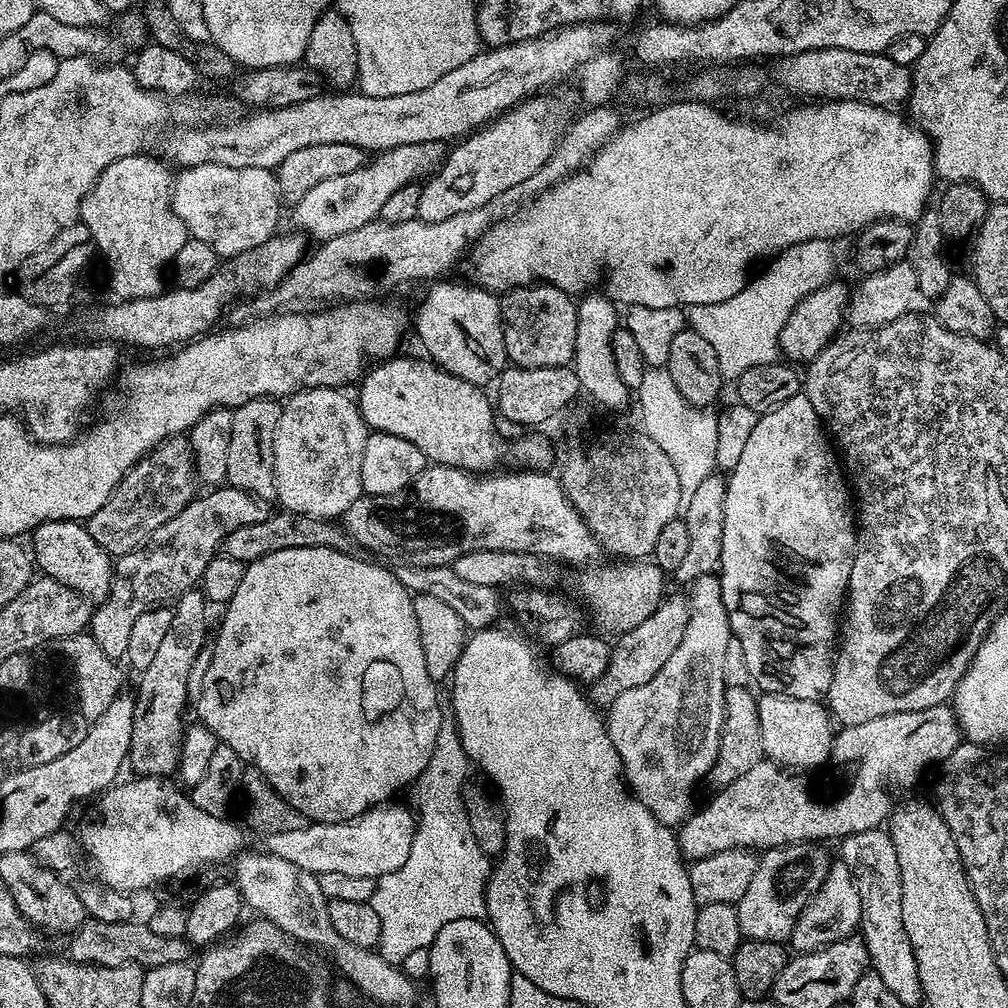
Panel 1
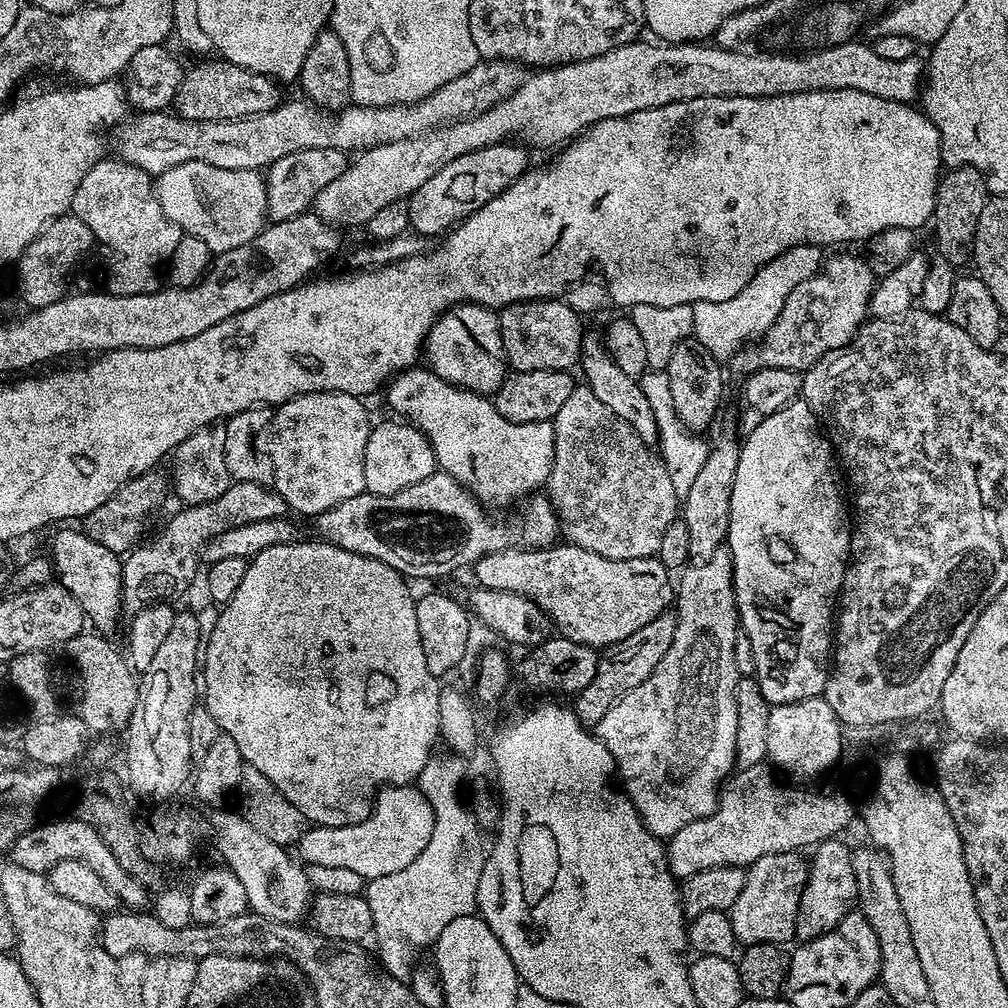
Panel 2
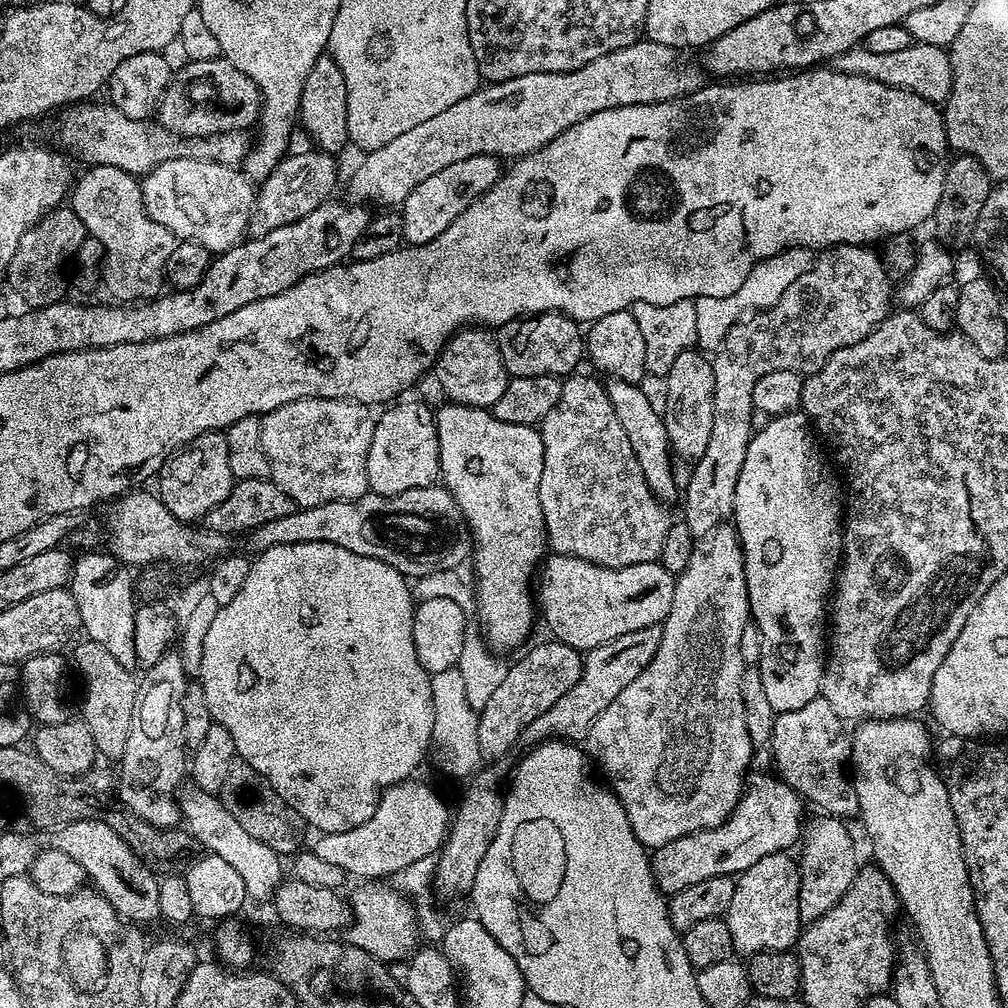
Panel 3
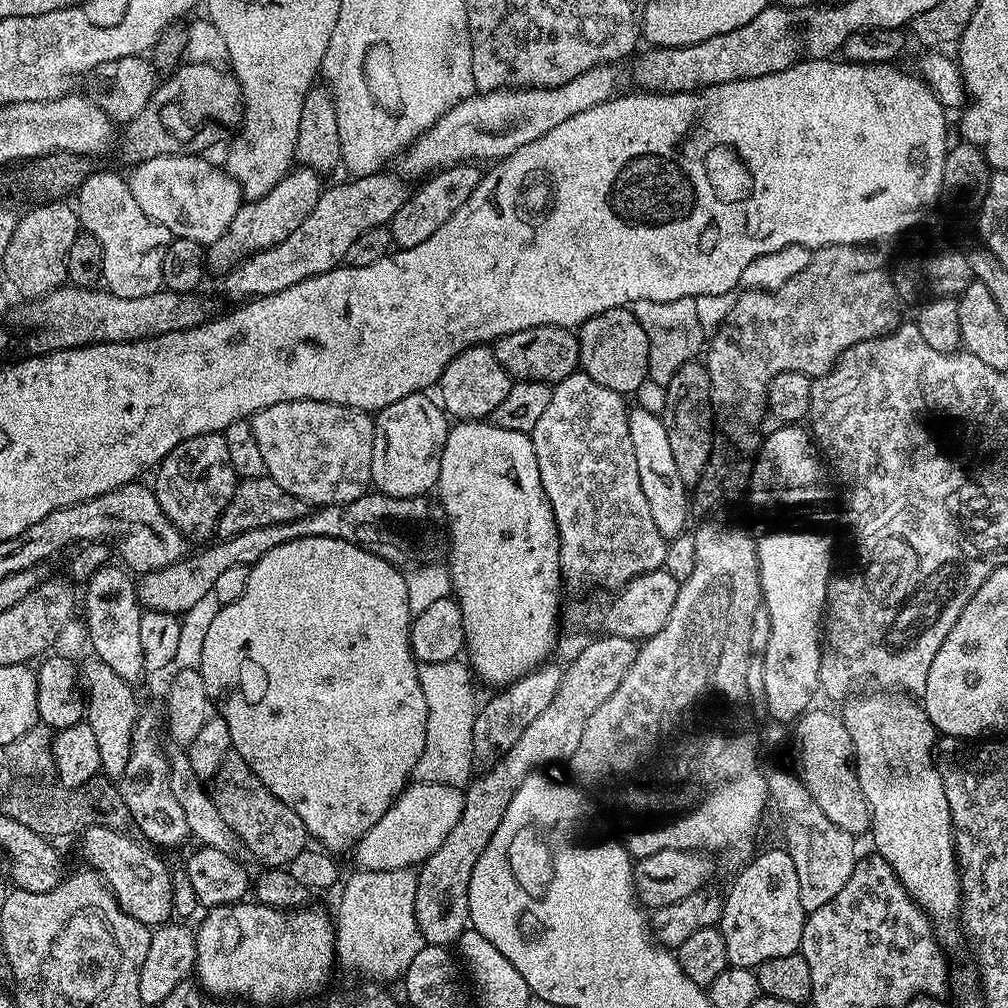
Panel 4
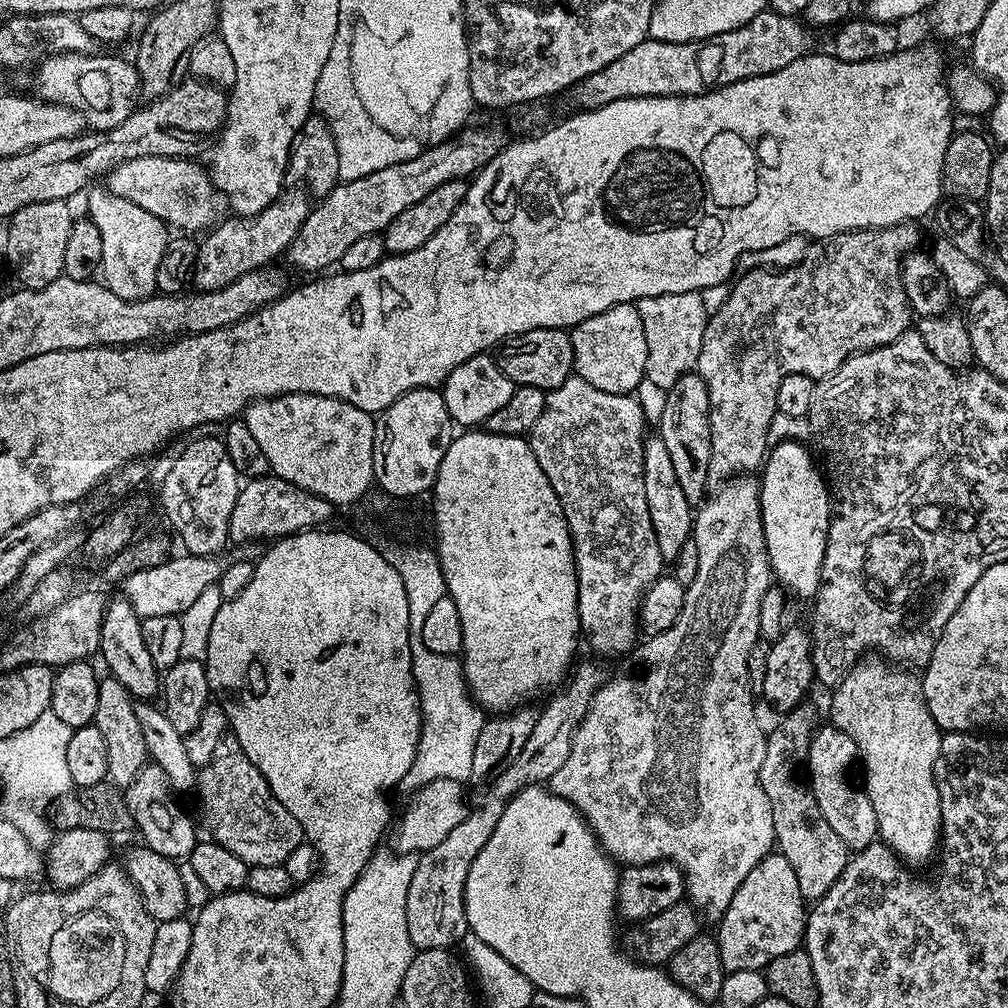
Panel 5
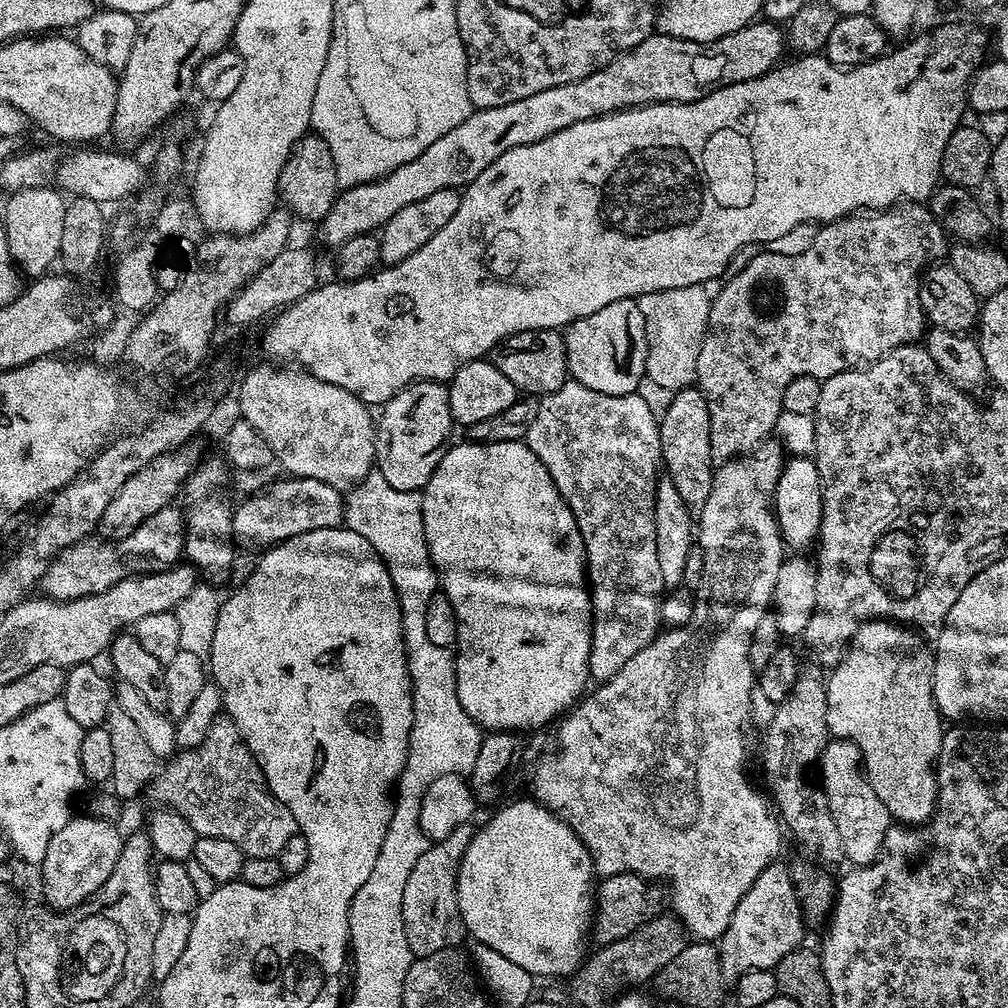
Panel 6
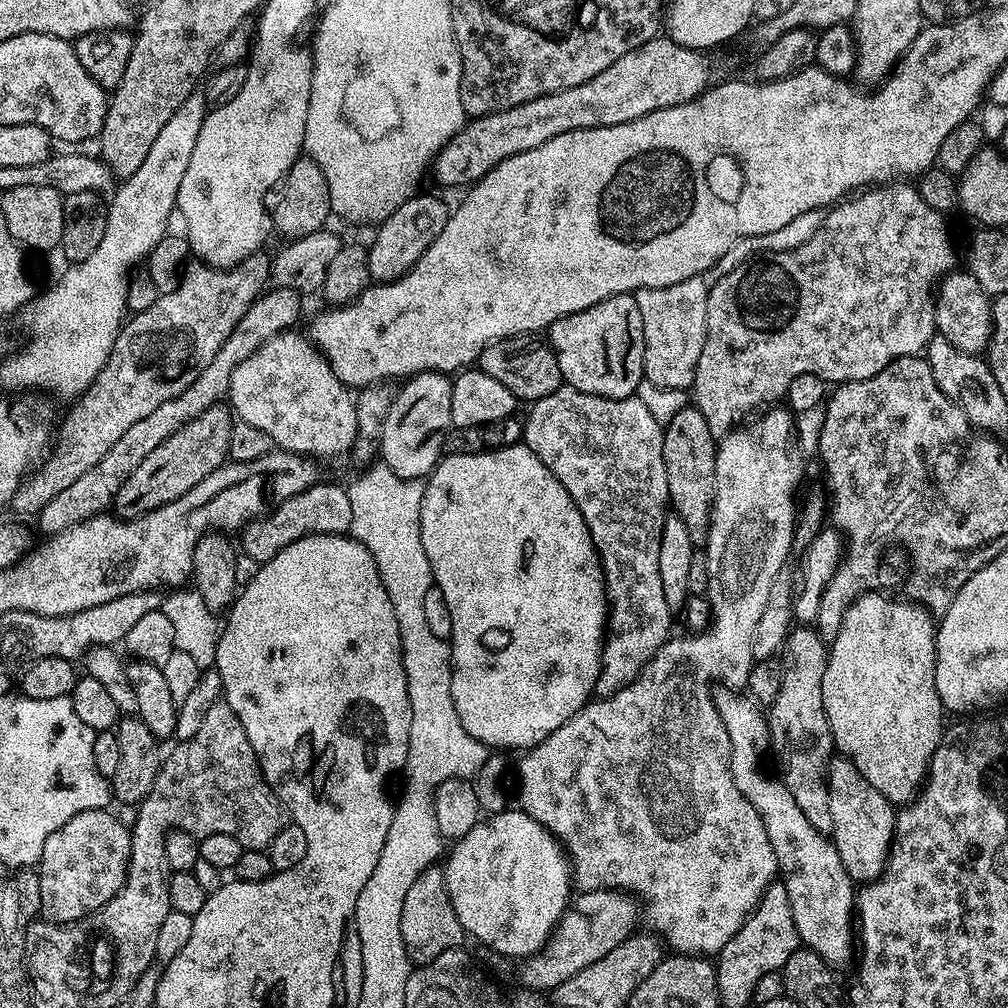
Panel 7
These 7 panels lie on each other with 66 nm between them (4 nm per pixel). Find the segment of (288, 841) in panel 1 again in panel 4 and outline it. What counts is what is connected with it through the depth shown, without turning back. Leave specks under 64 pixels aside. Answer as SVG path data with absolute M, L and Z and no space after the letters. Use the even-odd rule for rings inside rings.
M412 782L405 787L404 791L397 796L396 801L388 807L386 814L366 830L366 834L361 840L357 840L354 845L356 860L361 869L370 872L385 872L395 868L412 868L424 863L446 842L446 834L458 826L458 818L462 818L462 806L464 805L463 791L456 784L422 784Z

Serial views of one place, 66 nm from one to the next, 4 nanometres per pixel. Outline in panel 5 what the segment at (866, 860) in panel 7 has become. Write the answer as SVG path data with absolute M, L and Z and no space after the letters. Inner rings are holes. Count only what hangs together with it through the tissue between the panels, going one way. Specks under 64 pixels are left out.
M831 726L817 727L816 733L812 735L806 761L806 783L818 802L818 810L822 810L822 818L830 822L834 834L842 838L849 850L870 846L878 836L878 814L874 814L874 802L870 802L863 787L856 785L855 788L852 785L852 776L848 773L855 760L857 763L858 753L850 734Z

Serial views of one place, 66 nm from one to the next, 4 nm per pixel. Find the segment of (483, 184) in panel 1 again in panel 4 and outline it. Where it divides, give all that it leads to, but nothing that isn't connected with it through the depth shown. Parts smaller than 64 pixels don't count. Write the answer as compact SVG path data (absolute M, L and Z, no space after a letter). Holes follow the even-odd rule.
M469 162L456 164L452 168L429 175L421 183L425 184L417 192L415 189L409 195L408 201L398 210L398 214L394 214L390 225L393 245L397 249L402 249L419 246L421 242L426 242L426 238L430 238L430 234L434 234L434 230L438 230L438 226L444 225L454 215L454 210L458 210L458 206L462 206L462 202L466 202L466 198L470 198L470 194L474 194L474 186L478 186L482 175L481 169L476 168L479 167L475 163Z

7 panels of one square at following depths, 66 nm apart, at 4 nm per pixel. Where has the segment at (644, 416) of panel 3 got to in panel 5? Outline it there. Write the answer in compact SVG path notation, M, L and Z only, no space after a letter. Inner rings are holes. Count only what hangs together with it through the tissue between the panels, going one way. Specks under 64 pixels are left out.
M652 434L644 441L642 470L646 482L646 502L650 506L650 523L654 526L654 538L658 538L658 550L662 550L665 562L673 562L681 553L682 546L692 539L694 523L694 505L686 498L678 477L674 475L670 454L666 451L666 442L658 434Z

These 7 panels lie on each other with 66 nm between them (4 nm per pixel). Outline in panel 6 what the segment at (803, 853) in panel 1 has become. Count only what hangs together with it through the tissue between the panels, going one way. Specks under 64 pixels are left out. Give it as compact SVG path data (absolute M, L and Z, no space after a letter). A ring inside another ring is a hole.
M777 862L766 866L766 870L762 870L762 874L758 874L758 878L754 880L754 886L750 886L750 890L746 890L746 894L742 896L742 902L738 902L738 910L734 910L734 918L730 918L730 926L726 926L726 930L720 935L718 947L720 950L720 965L722 966L722 974L725 981L735 982L739 976L754 970L766 970L767 968L775 969L778 962L782 962L782 958L786 958L786 954L790 954L790 950L801 947L804 936L804 924L806 925L806 917L800 910L800 899L796 893L796 884L792 880L792 869L784 862Z

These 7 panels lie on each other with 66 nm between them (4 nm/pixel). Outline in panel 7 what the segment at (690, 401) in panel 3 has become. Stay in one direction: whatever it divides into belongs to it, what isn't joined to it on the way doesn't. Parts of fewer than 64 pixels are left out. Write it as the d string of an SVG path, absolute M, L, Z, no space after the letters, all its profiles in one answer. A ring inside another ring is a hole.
M695 406L678 410L670 422L663 425L664 441L662 458L666 462L666 482L668 498L674 514L686 522L693 544L705 543L708 527L712 521L712 507L716 493L716 449L717 437L710 434L706 418Z

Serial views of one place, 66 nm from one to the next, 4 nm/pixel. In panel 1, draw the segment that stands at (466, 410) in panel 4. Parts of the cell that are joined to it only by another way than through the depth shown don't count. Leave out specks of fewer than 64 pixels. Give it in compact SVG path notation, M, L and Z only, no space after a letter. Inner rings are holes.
M440 284L430 289L416 316L414 312L414 328L416 324L420 344L428 351L425 353L432 363L466 382L488 386L488 383L491 385L499 381L500 375L510 364L500 313L502 300L499 295L484 288L471 287Z

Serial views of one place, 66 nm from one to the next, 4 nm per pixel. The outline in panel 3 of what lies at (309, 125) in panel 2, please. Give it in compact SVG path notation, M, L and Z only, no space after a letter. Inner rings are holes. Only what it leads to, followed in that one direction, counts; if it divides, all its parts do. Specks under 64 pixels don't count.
M81 102L65 107L59 113L60 121L56 124L56 136L61 144L59 147L73 157L76 155L78 159L85 160L85 165L118 166L118 170L126 170L132 176L143 178L162 162L170 162L183 156L236 166L248 155L250 136L247 131L230 130L222 134L203 136L201 140L189 140L176 136L151 119L126 118L126 114L112 107L111 103L96 103Z

